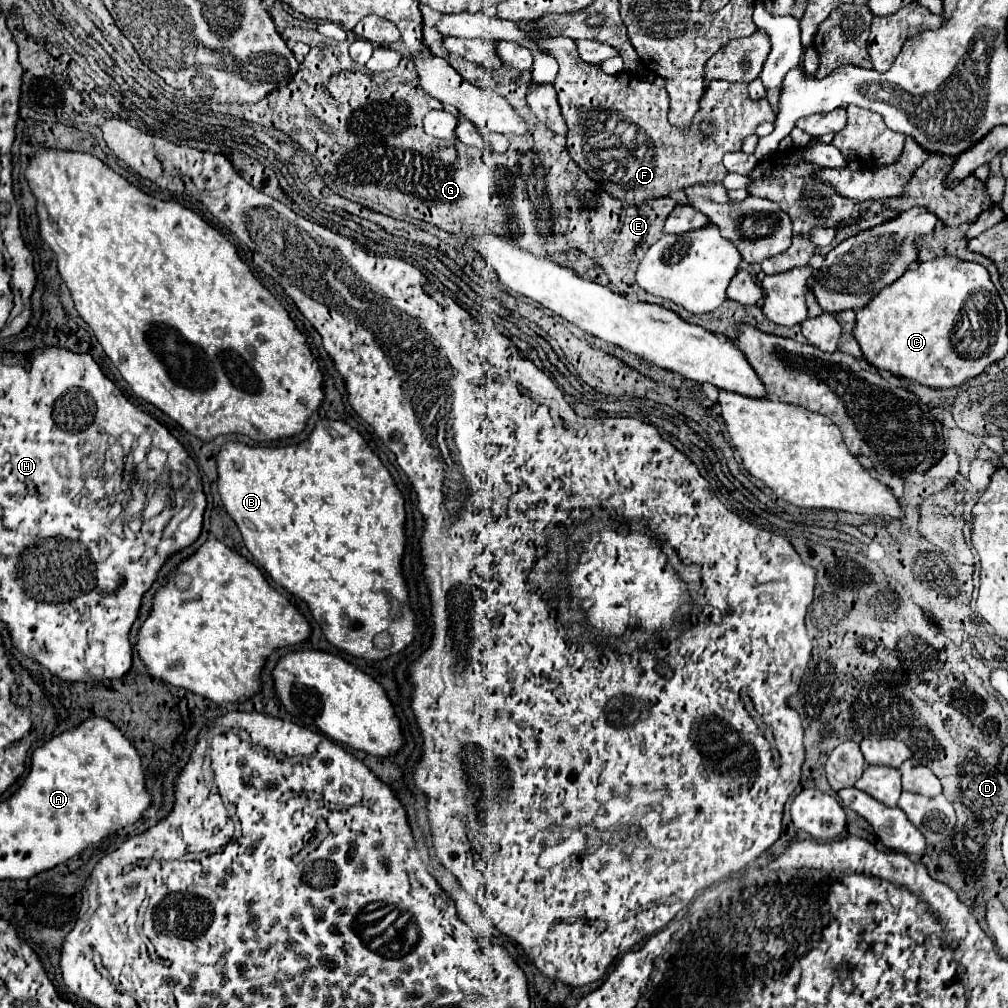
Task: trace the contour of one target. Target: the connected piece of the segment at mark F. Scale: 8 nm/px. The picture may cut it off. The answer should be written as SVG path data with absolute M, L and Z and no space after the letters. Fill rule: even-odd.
M528 21L528 23L518 23L518 27L532 39L538 43L538 47L542 51L546 51L548 55L552 55L558 65L558 77L554 81L554 89L558 93L558 103L562 107L562 115L566 119L568 125L568 153L572 155L574 163L578 163L578 167L584 169L584 173L588 173L594 181L598 181L612 197L622 199L626 203L642 203L648 199L658 199L664 197L672 191L680 191L692 183L700 183L700 181L722 181L726 177L726 167L722 165L722 157L728 151L738 151L742 147L744 137L752 135L756 131L756 127L762 121L774 121L776 115L770 107L770 103L766 99L762 101L752 101L748 97L748 89L744 83L728 83L728 81L712 81L700 100L700 108L693 118L693 121L687 131L680 131L678 127L670 125L668 121L668 107L670 107L670 99L668 99L668 91L662 87L656 87L654 83L638 83L632 81L632 77L628 73L618 73L618 75L606 75L602 73L598 67L594 67L592 63L584 63L578 57L576 51L576 43L568 37L546 37L544 33L538 33L536 23ZM614 111L618 111L618 115L626 115L626 119L630 119L630 123L634 123L636 127L642 127L642 131L646 131L646 139L648 139L648 147L624 147L618 153L614 151ZM702 121L712 121L714 123L714 135L708 139L700 139L699 125Z

